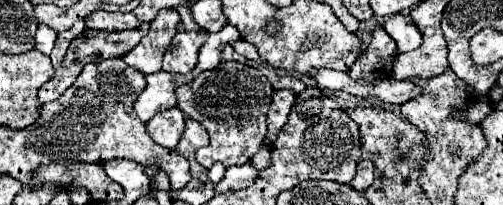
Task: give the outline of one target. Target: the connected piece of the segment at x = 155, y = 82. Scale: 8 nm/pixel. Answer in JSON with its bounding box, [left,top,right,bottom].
[134,48,222,122]

